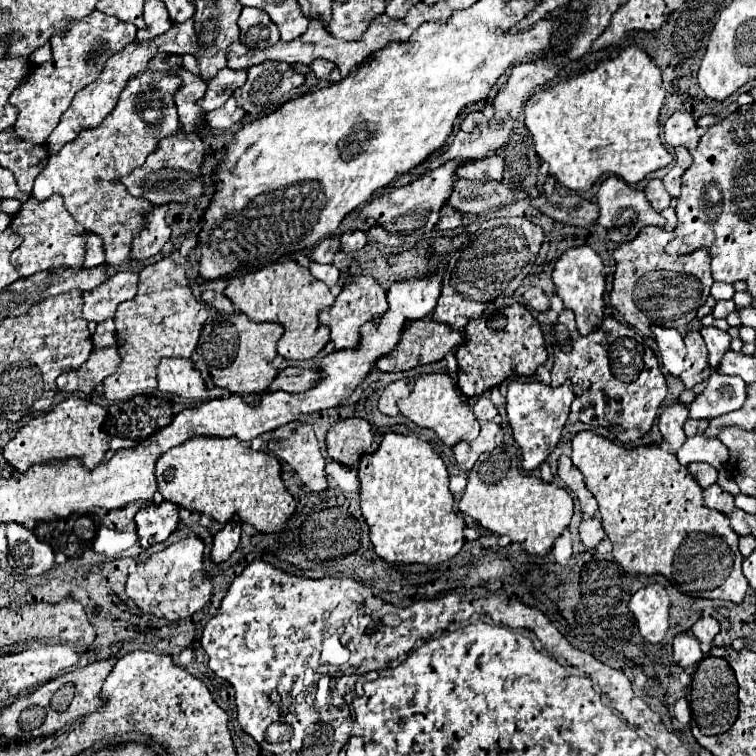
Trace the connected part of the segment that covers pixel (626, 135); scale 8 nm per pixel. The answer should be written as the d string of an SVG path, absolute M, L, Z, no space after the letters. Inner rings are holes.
M626 47L616 59L598 63L594 71L574 75L552 89L536 91L524 107L524 123L534 139L534 151L540 161L548 163L550 175L572 191L590 191L592 185L602 179L616 175L622 181L636 185L648 173L668 167L674 159L660 141L660 109L664 105L666 89L662 85L660 69L654 61L638 47Z

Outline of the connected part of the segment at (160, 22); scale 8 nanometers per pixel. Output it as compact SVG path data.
M146 1L144 19L150 19L150 23L138 30L138 42L154 39L172 27L172 21L166 13L166 5L162 5L162 1Z

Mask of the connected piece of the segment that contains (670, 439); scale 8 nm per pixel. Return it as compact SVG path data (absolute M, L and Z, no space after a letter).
M674 403L670 407L666 407L658 419L658 429L662 433L662 439L670 445L670 449L676 453L684 441L686 441L686 433L684 433L684 421L688 419L688 407L682 403Z

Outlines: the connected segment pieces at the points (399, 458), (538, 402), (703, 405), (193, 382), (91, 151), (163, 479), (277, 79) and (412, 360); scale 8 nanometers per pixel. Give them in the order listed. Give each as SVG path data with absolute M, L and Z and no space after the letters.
M386 433L378 451L362 457L358 477L362 515L380 559L388 563L438 565L460 553L466 523L454 513L446 465L430 443L414 435Z
M512 381L508 385L508 395L506 395L508 421L512 427L514 441L522 449L522 467L526 471L538 469L560 442L564 423L571 411L572 401L574 401L574 393L572 393L570 381L566 381L564 385L556 389L544 383L536 383L536 381L530 381L530 383Z
M712 373L706 389L690 405L692 419L714 419L736 411L746 401L746 383L740 377Z
M166 359L158 367L158 389L190 401L206 401L206 383L190 359Z
M144 71L138 77L132 77L128 81L126 89L122 91L116 109L102 121L102 125L98 129L84 129L78 135L78 139L64 145L60 153L56 153L48 159L46 167L40 171L40 175L34 181L34 187L32 187L34 199L42 201L42 199L50 197L52 193L60 193L64 197L66 209L76 219L76 223L80 223L84 229L98 233L102 237L106 265L110 265L110 267L130 265L132 239L138 237L138 233L142 231L142 225L146 221L144 213L150 213L150 209L152 209L150 201L132 197L120 183L114 183L114 181L118 177L132 173L138 165L142 165L146 161L146 157L156 149L156 145L162 137L174 135L180 129L180 119L178 119L176 105L174 105L174 93L180 89L180 85L182 85L182 79L170 71Z
M194 437L166 451L156 463L158 491L166 501L188 511L210 515L222 525L234 515L242 515L242 521L250 523L258 533L284 531L296 511L296 501L286 491L280 473L280 463L274 455L252 451L248 445L238 443L236 437Z
M264 61L248 69L248 81L234 91L236 105L250 115L264 113L268 107L280 105L296 87L304 85L304 75L282 61Z
M420 319L420 321L410 321L402 333L402 339L398 343L398 347L380 357L376 367L380 371L386 371L386 373L392 373L392 371L410 371L418 365L426 365L426 363L436 363L440 359L444 359L446 353L450 353L454 347L462 345L464 343L464 333L462 331L456 331L452 329L450 325L446 323L438 323L438 321L430 321L430 319Z

